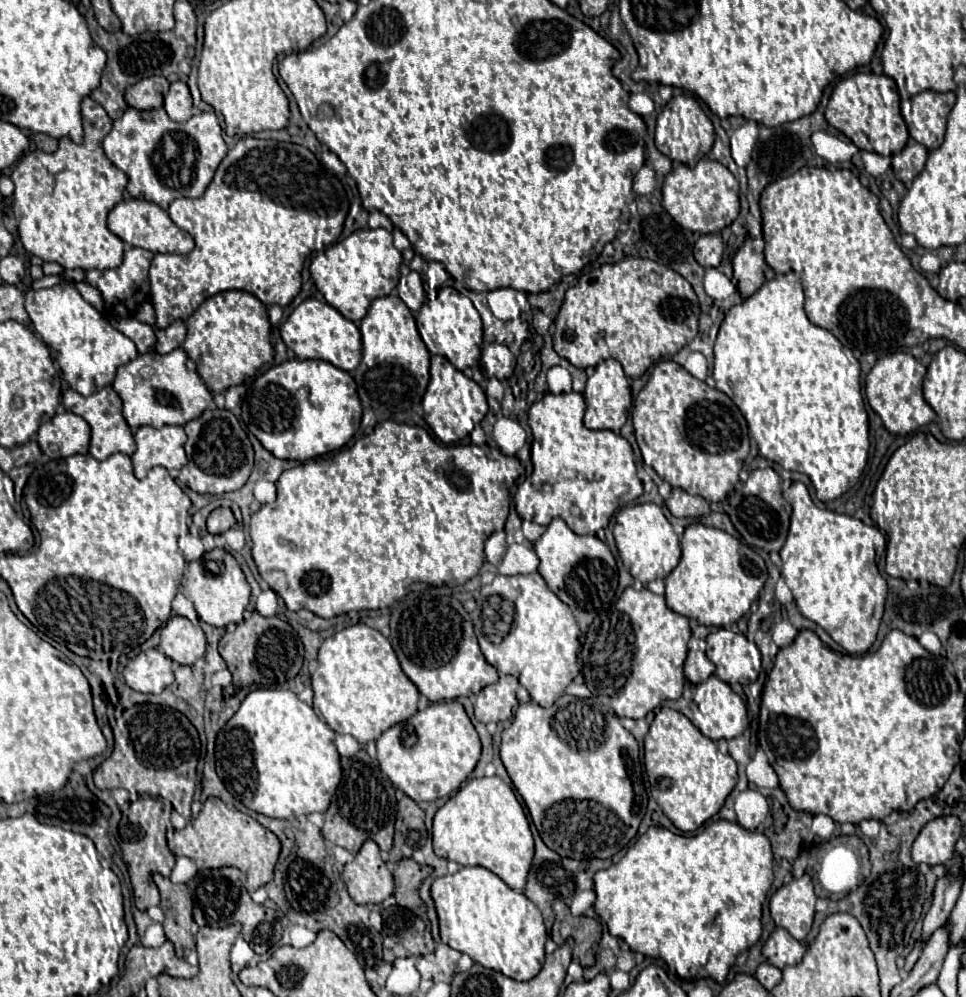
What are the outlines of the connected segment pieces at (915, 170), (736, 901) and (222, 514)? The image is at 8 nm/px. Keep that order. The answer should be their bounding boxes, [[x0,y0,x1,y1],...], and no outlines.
[[891,140,929,184],[595,820,773,980],[207,508,235,534]]

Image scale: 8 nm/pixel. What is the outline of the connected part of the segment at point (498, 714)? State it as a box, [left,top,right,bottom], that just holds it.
[475,674,519,724]

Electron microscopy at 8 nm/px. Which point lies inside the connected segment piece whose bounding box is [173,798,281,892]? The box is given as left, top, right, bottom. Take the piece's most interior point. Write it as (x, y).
(220, 836)

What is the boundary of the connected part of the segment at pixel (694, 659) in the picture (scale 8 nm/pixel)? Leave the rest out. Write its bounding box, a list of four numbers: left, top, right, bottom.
[685,650,715,684]

